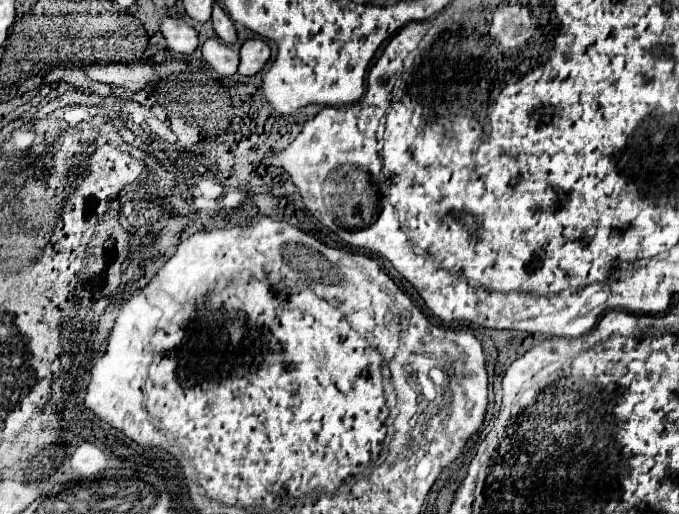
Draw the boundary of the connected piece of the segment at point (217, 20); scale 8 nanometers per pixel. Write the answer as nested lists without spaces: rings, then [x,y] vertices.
[[[213,3],[213,13],[211,13],[211,21],[213,21],[213,29],[217,33],[217,37],[225,43],[233,43],[237,39],[237,31],[233,21],[229,19],[229,15],[219,7],[219,3]]]

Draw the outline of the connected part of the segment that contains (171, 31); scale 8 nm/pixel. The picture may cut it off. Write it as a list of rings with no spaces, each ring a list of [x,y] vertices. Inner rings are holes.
[[[163,17],[161,19],[161,33],[167,39],[167,45],[181,53],[181,55],[193,55],[199,49],[197,31],[179,17]]]

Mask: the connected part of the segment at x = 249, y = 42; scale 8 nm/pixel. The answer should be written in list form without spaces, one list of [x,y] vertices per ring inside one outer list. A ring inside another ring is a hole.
[[[245,39],[239,49],[239,75],[255,75],[271,57],[271,49],[263,39]]]

